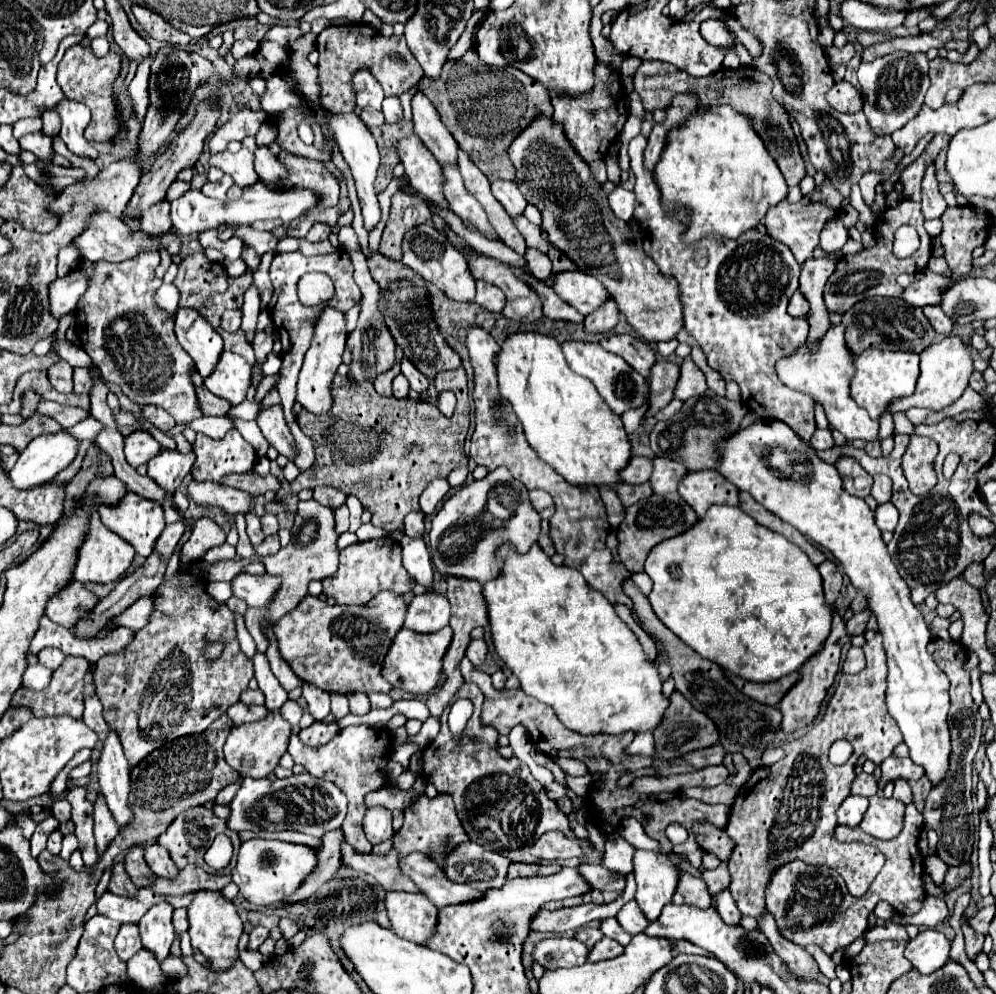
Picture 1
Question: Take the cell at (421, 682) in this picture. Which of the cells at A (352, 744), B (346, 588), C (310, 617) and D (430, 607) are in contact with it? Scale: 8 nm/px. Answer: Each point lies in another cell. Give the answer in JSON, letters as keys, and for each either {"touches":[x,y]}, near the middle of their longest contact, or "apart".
{"A":"apart","B":"apart","C":{"touches":[385,656]},"D":{"touches":[424,633]}}

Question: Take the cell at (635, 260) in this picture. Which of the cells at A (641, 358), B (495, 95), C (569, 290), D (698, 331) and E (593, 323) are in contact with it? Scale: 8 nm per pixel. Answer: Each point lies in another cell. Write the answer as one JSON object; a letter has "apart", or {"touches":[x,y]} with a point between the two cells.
{"A":{"touches":[644,339]},"B":{"touches":[517,137]},"C":{"touches":[596,278]},"D":{"touches":[666,276]},"E":{"touches":[616,302]}}

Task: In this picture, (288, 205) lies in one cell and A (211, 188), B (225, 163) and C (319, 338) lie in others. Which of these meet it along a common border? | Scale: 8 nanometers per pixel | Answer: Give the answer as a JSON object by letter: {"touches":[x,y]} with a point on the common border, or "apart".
{"A":{"touches":[212,197]},"B":{"touches":[251,184]},"C":"apart"}

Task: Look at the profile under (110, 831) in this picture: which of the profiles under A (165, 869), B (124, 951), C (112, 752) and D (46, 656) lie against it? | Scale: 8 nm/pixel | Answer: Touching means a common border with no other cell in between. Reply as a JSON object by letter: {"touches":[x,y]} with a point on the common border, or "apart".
{"A":"apart","B":"apart","C":{"touches":[109,809]},"D":"apart"}

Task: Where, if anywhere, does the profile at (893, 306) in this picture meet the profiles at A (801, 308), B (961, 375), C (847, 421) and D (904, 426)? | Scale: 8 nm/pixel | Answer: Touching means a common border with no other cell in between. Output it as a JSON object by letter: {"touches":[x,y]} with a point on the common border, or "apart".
{"A":"apart","B":{"touches":[926,347]},"C":{"touches":[846,339]},"D":"apart"}

